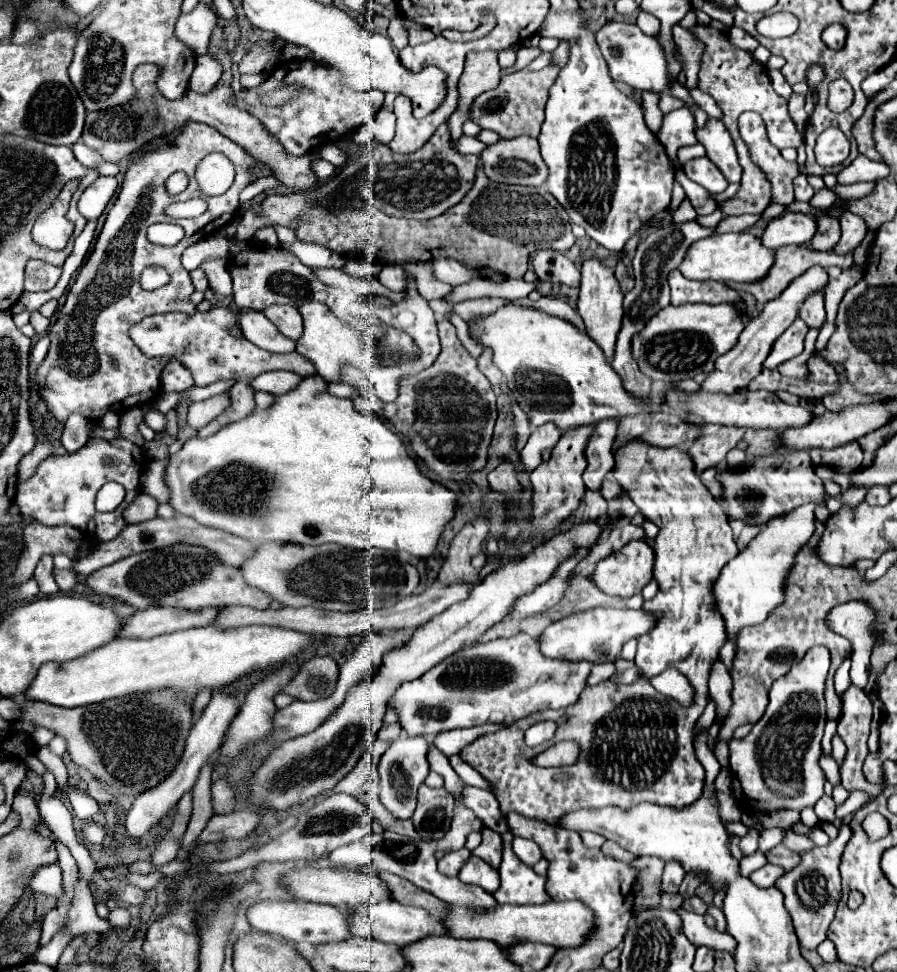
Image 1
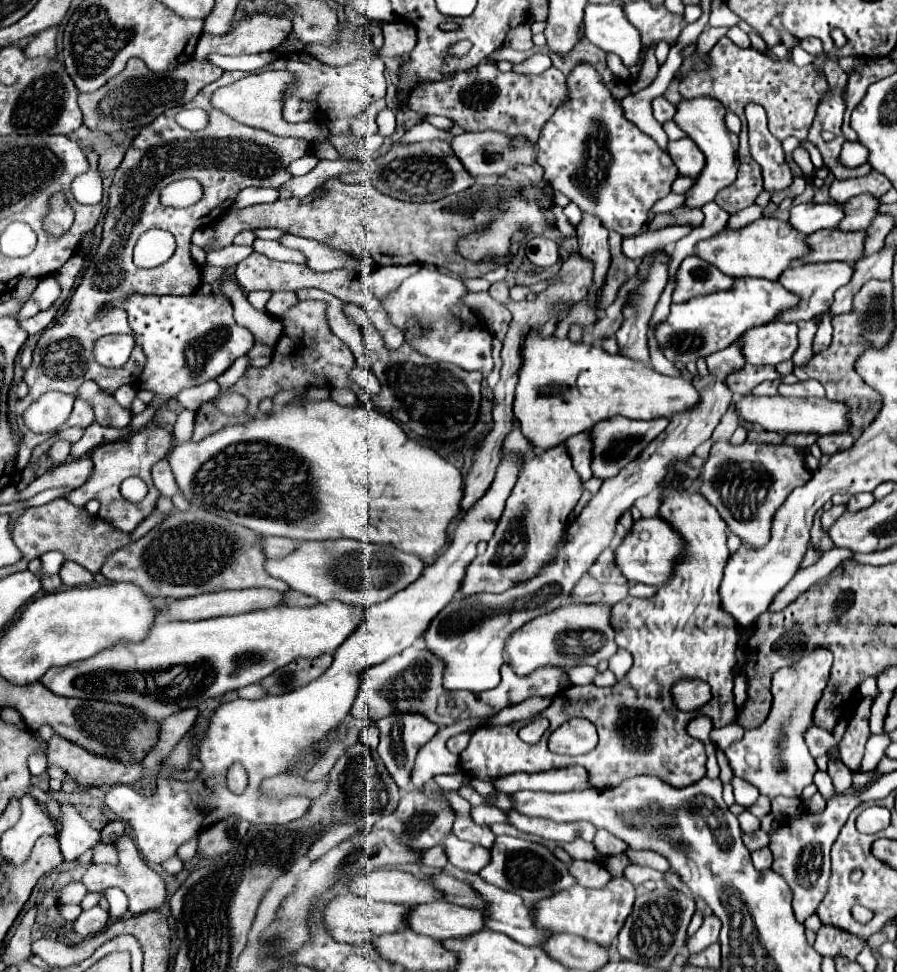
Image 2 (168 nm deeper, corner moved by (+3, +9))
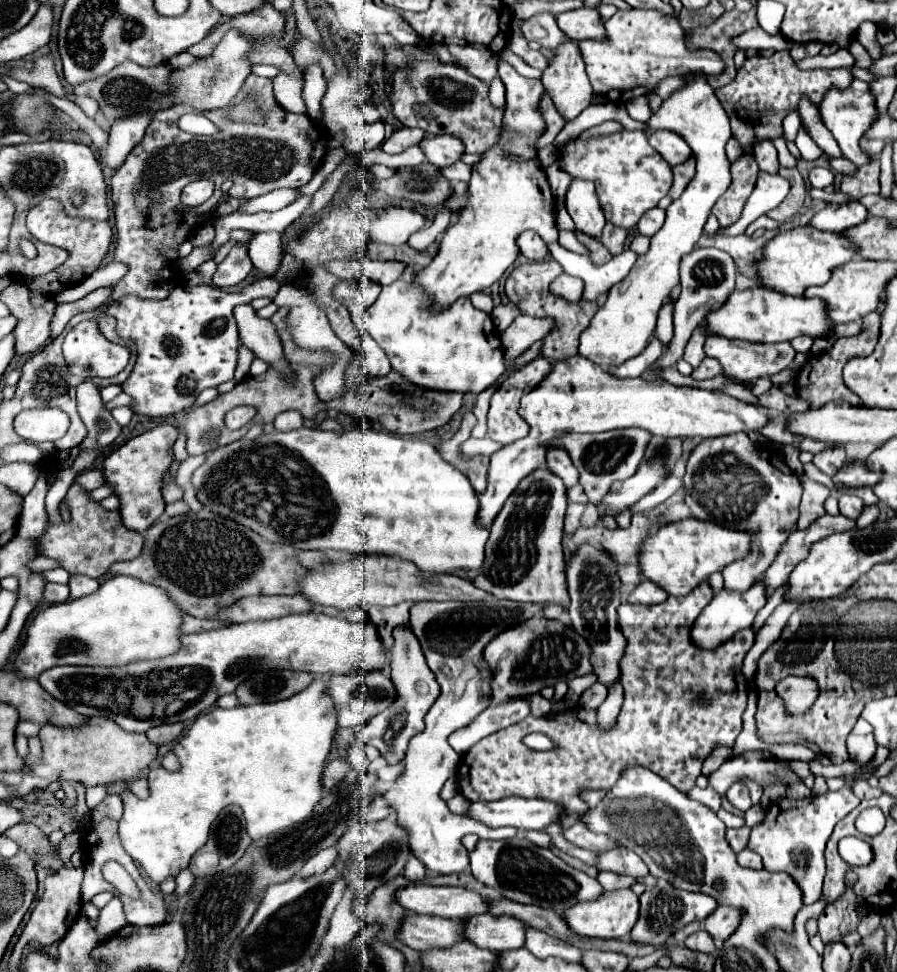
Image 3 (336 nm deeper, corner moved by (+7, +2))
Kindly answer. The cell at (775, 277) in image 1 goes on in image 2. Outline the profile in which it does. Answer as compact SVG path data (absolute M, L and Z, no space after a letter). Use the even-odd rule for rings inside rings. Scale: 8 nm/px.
M821 229L807 237L813 243L813 255L801 259L803 263L815 261L859 261L863 259L867 231L841 231L841 229Z

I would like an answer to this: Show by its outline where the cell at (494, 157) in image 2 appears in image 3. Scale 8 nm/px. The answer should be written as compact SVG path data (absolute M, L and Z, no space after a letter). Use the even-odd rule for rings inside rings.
M429 136L421 142L427 162L447 168L465 154L465 144L453 136Z

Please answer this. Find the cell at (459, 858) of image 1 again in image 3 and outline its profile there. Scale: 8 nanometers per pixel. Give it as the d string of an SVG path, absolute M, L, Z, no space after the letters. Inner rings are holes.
M409 858L409 862L405 864L405 876L413 882L421 882L425 878L427 870L425 866L421 866L421 862L417 862L417 858Z

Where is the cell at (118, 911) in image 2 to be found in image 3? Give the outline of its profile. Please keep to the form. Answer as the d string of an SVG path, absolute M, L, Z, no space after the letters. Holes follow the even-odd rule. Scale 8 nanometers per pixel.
M115 896L103 910L101 910L101 916L95 924L97 932L107 936L107 934L115 934L117 930L121 930L123 926L127 926L125 922L125 910L121 906L121 900Z

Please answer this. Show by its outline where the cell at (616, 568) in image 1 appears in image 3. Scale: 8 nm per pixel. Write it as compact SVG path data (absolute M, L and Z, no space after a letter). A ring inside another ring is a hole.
M697 518L669 522L643 542L639 552L639 572L643 578L663 588L669 596L687 596L711 572L721 570L729 562L747 556L749 542L749 534L721 528L715 522Z

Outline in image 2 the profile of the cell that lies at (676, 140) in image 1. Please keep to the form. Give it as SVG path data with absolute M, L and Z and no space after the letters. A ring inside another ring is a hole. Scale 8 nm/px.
M663 95L653 99L653 115L659 123L665 123L665 121L673 119L673 111L675 111L675 105L671 105Z

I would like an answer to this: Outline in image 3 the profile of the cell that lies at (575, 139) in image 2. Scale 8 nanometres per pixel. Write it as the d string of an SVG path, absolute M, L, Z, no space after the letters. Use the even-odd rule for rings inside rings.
M615 132L609 136L593 136L587 140L569 140L559 148L557 164L561 166L561 170L569 172L571 178L585 178L593 182L597 186L597 200L601 202L605 220L625 230L635 228L639 218L647 210L655 208L663 196L667 196L673 182L671 166L661 158L661 154L657 154L657 150L653 150L653 146L649 146L649 138L645 132Z

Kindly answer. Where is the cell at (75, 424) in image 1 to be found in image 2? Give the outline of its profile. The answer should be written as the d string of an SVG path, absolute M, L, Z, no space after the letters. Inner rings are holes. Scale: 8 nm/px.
M57 441L57 443L49 449L49 461L53 463L53 467L61 465L61 463L69 457L69 447L71 447L69 441Z

